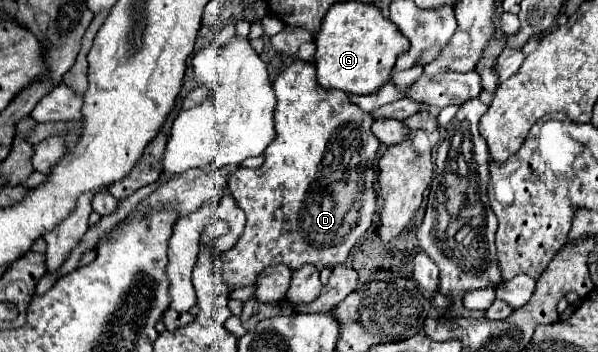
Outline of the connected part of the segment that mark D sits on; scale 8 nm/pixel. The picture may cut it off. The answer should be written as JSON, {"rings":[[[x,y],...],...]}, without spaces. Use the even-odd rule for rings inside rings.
{"rings":[[[293,61],[291,65],[287,65],[275,79],[273,83],[273,91],[277,95],[277,111],[275,111],[275,127],[277,127],[277,139],[265,149],[265,163],[259,169],[237,169],[229,175],[229,189],[231,195],[237,199],[237,205],[243,207],[245,215],[247,215],[247,225],[245,231],[241,235],[241,241],[237,241],[237,247],[233,247],[231,251],[219,253],[219,257],[215,259],[215,267],[219,271],[219,275],[225,279],[225,283],[231,289],[239,289],[245,285],[253,285],[257,281],[257,277],[271,265],[279,265],[285,263],[293,269],[299,269],[305,263],[313,263],[317,265],[317,269],[323,269],[327,265],[335,267],[339,263],[343,263],[351,251],[351,247],[361,239],[361,235],[369,229],[371,221],[373,221],[373,213],[377,211],[377,193],[375,193],[375,157],[377,151],[381,147],[381,141],[373,135],[371,125],[373,125],[373,117],[371,113],[361,111],[355,103],[349,103],[349,95],[345,95],[343,91],[325,91],[323,87],[319,87],[317,79],[315,79],[315,67],[309,61]]]}

